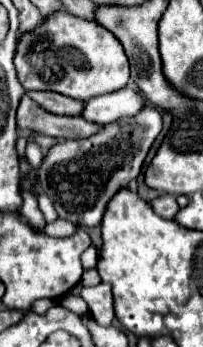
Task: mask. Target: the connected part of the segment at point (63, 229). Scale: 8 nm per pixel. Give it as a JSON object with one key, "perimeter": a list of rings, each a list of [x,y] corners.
{"perimeter":[[[57,220],[57,222],[53,222],[53,224],[47,224],[45,226],[45,232],[49,234],[49,236],[53,236],[53,238],[69,238],[69,236],[73,236],[75,232],[77,232],[77,226],[75,224],[71,224],[69,220]]]}

